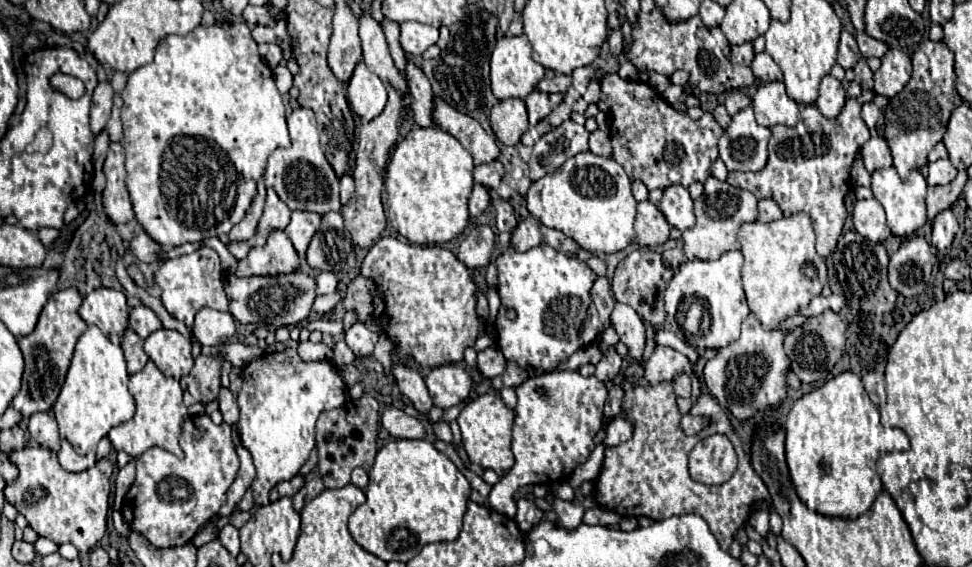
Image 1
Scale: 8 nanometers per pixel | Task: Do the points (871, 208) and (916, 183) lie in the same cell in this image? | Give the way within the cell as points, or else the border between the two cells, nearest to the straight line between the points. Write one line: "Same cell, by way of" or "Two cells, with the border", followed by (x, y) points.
Two cells, with the border (873, 196), (875, 196), (879, 200), (879, 203), (881, 203), (881, 205), (883, 205), (886, 213), (886, 222), (887, 225), (891, 228), (892, 234)

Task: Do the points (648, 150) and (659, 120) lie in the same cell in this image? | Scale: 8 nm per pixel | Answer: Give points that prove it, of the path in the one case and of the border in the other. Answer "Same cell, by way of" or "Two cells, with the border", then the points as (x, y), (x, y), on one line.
Same cell, by way of (649, 133)

